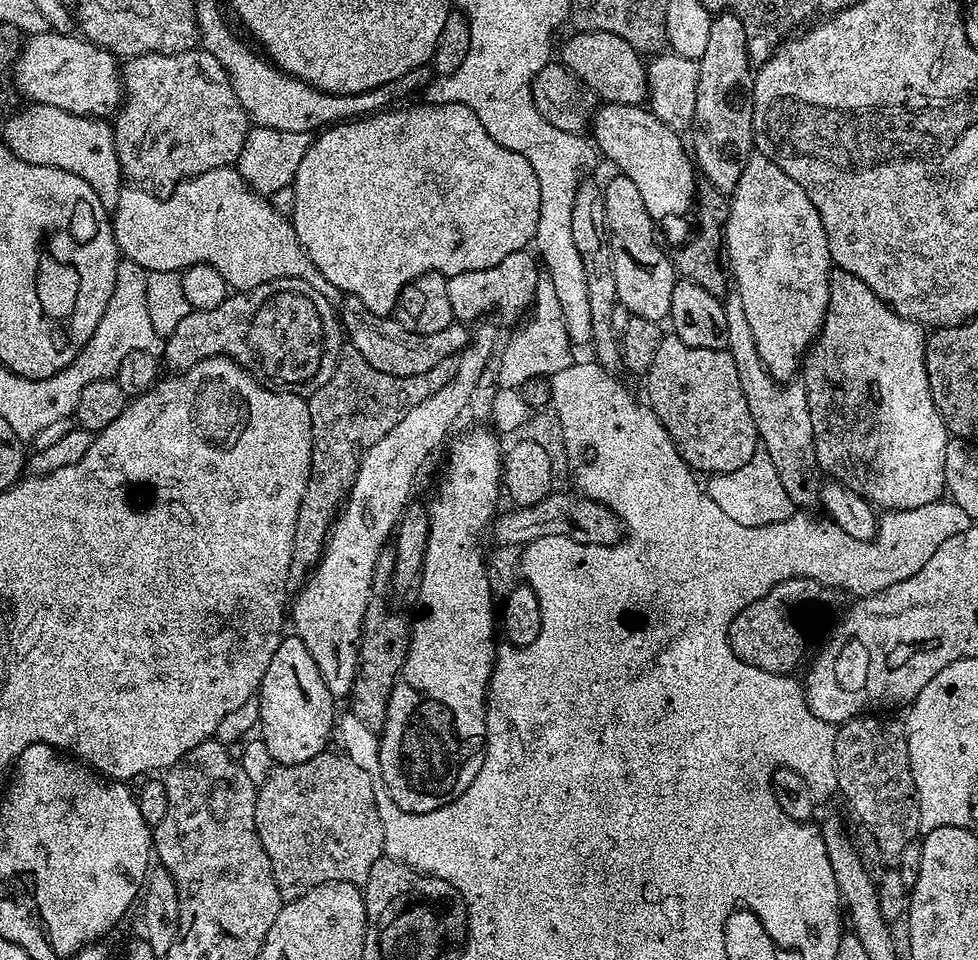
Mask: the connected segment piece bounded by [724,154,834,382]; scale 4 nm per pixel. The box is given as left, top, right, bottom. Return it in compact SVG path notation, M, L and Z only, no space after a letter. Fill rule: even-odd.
M754 154L748 159L746 170L742 170L742 178L736 191L731 193L728 222L724 225L724 243L726 260L730 265L730 276L734 281L734 291L742 298L742 306L746 310L746 318L750 322L750 330L754 334L754 342L758 346L758 358L766 366L766 370L781 382L788 382L792 376L801 371L806 353L819 333L828 312L828 295L830 294L830 273L834 265L828 249L826 230L820 236L800 236L800 240L768 240L768 248L760 252L760 256L752 256L752 216L819 216L814 202L786 174L766 157Z

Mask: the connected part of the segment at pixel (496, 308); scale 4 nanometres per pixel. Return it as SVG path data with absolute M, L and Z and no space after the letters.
M525 250L510 254L510 258L502 258L498 266L490 266L486 270L470 270L466 274L454 274L448 277L452 315L460 322L476 322L487 317L484 316L487 312L497 312L504 320L519 321L532 306L535 286L541 273L537 257L531 251Z

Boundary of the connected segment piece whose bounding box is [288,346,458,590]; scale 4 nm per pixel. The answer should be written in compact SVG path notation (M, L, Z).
M348 346L341 351L338 366L334 366L334 374L330 374L330 382L307 397L312 423L312 469L306 482L306 494L302 494L298 522L294 522L289 589L299 589L319 564L332 522L348 498L364 452L370 450L378 438L390 434L411 408L432 394L438 394L438 390L457 374L458 359L455 356L442 358L442 362L438 362L434 370L426 370L426 374L395 376L374 370L354 347Z

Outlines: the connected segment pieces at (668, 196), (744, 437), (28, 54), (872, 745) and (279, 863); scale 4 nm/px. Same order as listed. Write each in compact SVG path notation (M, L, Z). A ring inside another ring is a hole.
M601 103L590 125L591 135L596 135L595 147L608 155L608 160L616 164L615 171L619 175L630 178L634 186L638 186L638 194L642 194L642 202L646 202L646 210L653 221L668 220L671 216L680 216L693 207L698 187L698 169L690 155L689 149L682 141L681 133L674 131L666 122L662 122L647 107L639 104Z
M665 335L654 362L650 362L646 383L646 400L652 413L670 434L680 457L697 473L738 470L758 451L754 418L750 418L750 406L746 406L746 394L742 394L738 366L734 366L731 352L698 350L686 346L677 336Z
M49 30L29 36L14 65L20 70L21 97L30 92L36 99L47 100L48 105L58 106L58 110L66 110L72 116L108 118L122 103L122 68L117 57L79 35L63 36Z
M865 714L837 727L834 762L838 792L850 804L858 821L870 830L887 861L895 861L920 829L916 787L909 768L905 725L900 721Z
M325 750L320 752L314 758L310 758L306 762L301 764L286 764L283 766L273 767L273 772L265 778L264 781L259 781L258 787L256 789L256 805L254 806L254 822L256 823L256 833L258 838L262 842L262 846L266 850L266 858L270 860L270 870L272 871L273 876L278 878L278 883L280 885L280 898L281 901L287 902L289 900L297 900L302 894L306 894L306 890L310 890L314 886L319 884L329 884L330 882L350 882L357 886L363 886L365 882L370 878L370 866L374 866L374 862L378 862L378 858L384 855L384 835L382 834L382 822L380 821L380 815L378 814L378 806L374 802L374 790L370 787L370 774L366 774L359 766L354 766L354 762L350 762L350 758L347 754L341 754L339 751L332 752L333 750ZM332 796L344 796L344 800L348 804L328 804L332 800Z

